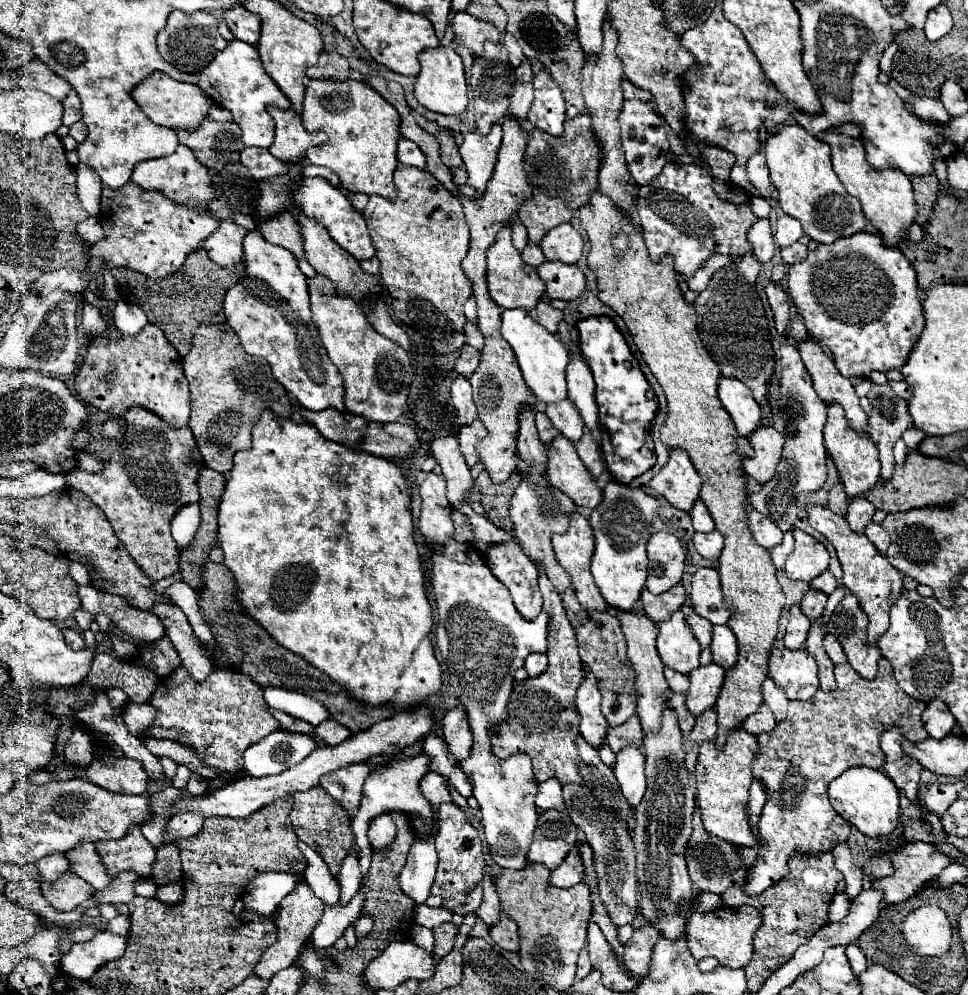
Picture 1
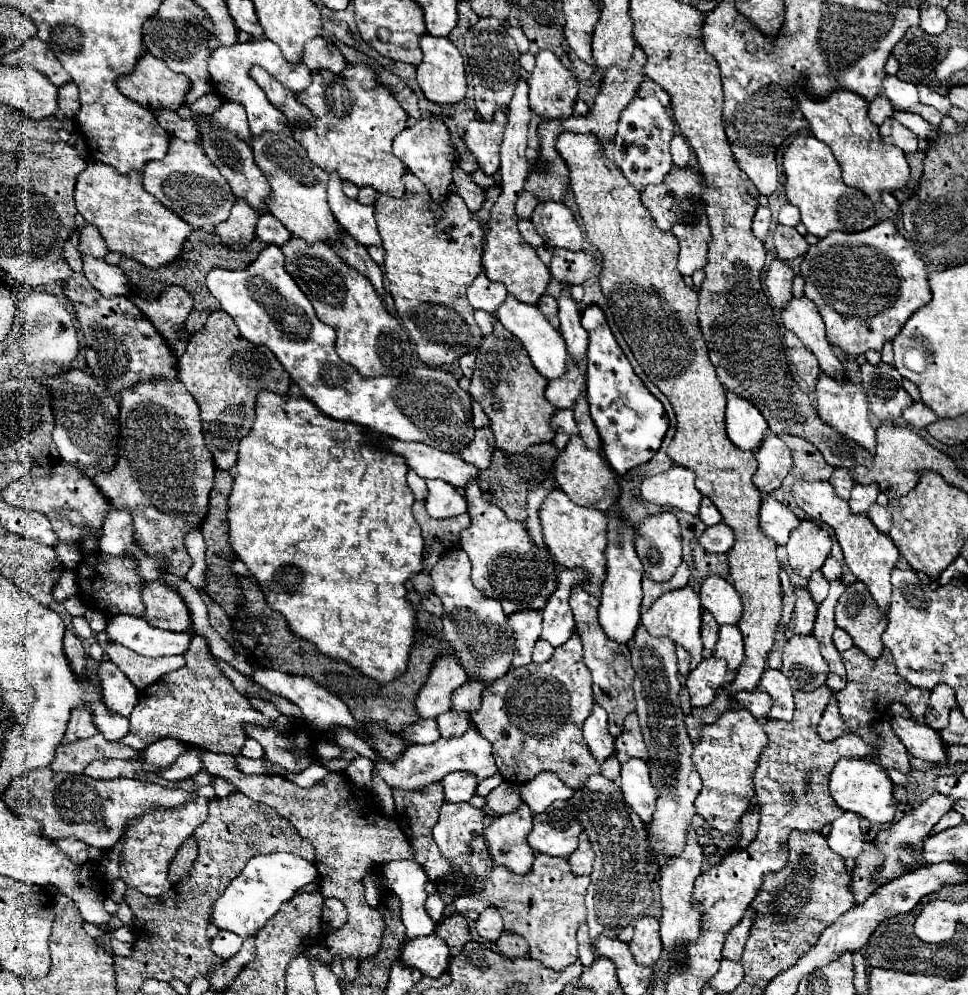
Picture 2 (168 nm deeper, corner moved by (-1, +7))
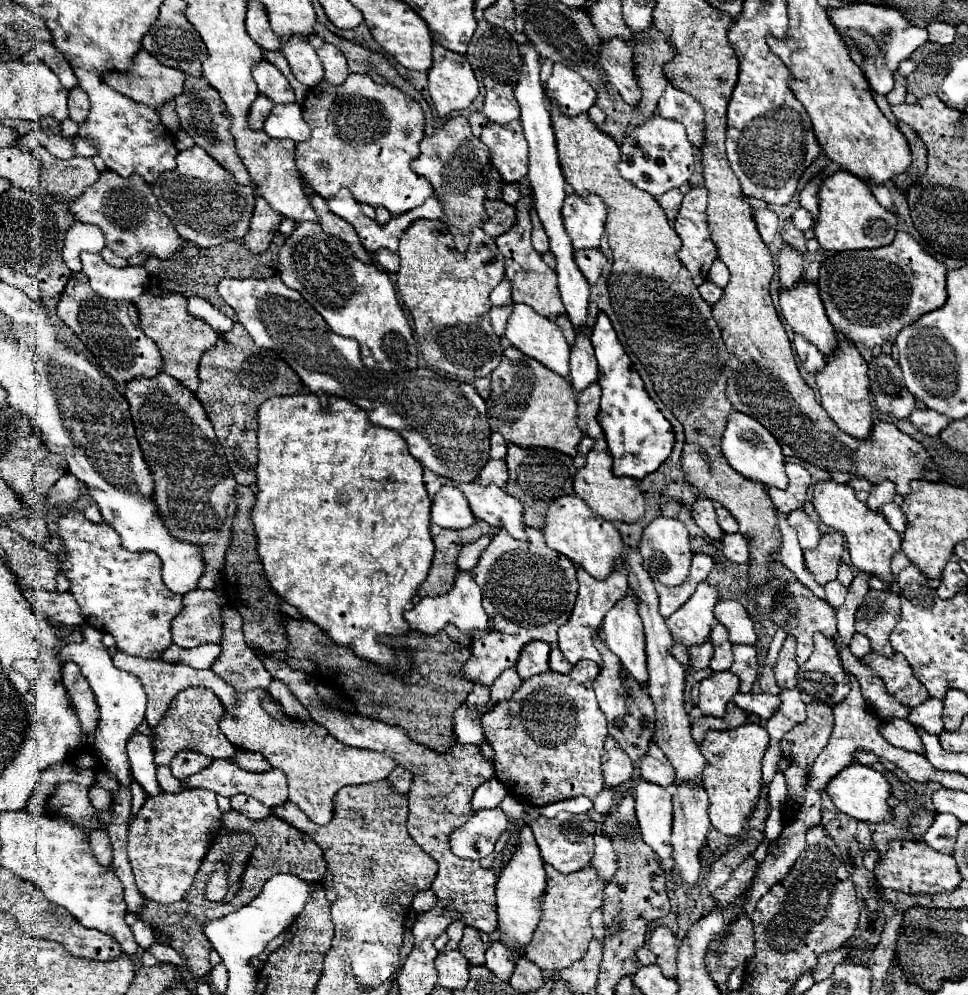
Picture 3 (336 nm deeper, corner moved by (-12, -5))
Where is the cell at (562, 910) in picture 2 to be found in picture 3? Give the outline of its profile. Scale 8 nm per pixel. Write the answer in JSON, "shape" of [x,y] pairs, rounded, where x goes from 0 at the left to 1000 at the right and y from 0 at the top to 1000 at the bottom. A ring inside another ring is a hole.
{"shape":[[[562,868],[562,872],[566,890],[562,901],[558,903],[560,923],[556,933],[552,935],[550,945],[541,951],[541,961],[556,969],[558,975],[574,977],[603,963],[612,945],[612,933],[607,929],[607,923],[614,915],[622,911],[622,894],[626,886],[616,880],[616,874],[612,870],[605,870],[591,878],[579,878],[568,868]]]}

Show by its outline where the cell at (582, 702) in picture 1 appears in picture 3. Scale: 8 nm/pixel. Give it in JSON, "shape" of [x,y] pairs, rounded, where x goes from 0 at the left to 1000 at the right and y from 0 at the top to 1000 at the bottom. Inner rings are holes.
{"shape":[[[628,738],[624,744],[624,760],[622,760],[622,772],[624,772],[624,784],[626,790],[640,790],[643,786],[653,782],[655,766],[649,762],[649,758],[640,752],[636,744]]]}

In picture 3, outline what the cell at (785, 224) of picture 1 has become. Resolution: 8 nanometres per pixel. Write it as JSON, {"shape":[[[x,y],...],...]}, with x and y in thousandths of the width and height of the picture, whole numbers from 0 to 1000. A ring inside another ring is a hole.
{"shape":[[[824,209],[820,215],[818,215],[818,223],[820,223],[820,227],[826,231],[826,233],[833,233],[833,231],[837,231],[839,229],[839,215],[835,213],[835,211],[831,211],[831,209]]]}

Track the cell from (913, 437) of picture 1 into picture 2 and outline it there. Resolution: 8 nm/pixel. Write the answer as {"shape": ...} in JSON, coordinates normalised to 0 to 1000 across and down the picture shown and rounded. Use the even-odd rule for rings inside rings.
{"shape":[[[945,404],[939,408],[939,412],[933,414],[933,422],[943,430],[956,430],[962,424],[966,424],[968,418],[964,418],[964,414],[960,414],[960,410],[956,410],[956,406]]]}

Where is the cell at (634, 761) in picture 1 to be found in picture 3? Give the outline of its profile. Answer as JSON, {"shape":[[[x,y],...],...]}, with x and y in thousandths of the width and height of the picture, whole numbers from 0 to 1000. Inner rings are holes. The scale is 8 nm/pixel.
{"shape":[[[659,784],[657,792],[655,792],[655,804],[657,804],[657,822],[663,834],[663,842],[667,848],[671,848],[676,852],[676,856],[680,858],[680,862],[690,862],[694,858],[694,850],[692,850],[692,834],[694,834],[695,825],[695,809],[694,798],[696,798],[697,788],[691,791],[680,790],[667,784]]]}

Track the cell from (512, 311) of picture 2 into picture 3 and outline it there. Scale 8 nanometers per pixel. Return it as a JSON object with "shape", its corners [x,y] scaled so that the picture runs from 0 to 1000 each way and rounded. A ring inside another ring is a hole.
{"shape":[[[531,306],[531,312],[529,312],[529,316],[527,316],[527,320],[525,320],[525,326],[523,326],[523,340],[525,340],[525,344],[527,344],[529,348],[533,348],[537,354],[541,354],[541,356],[554,360],[556,364],[560,364],[564,370],[568,370],[568,372],[574,374],[576,378],[587,380],[589,348],[587,348],[585,340],[581,338],[579,330],[576,330],[570,322],[566,322],[566,320],[562,320],[562,318],[558,318],[558,316],[554,316],[554,314],[552,314],[548,308],[543,308],[543,306]]]}

